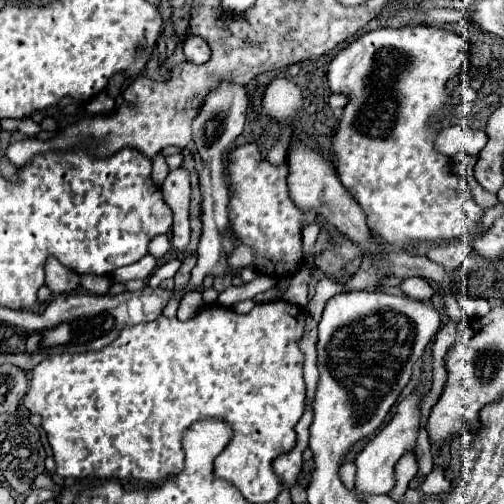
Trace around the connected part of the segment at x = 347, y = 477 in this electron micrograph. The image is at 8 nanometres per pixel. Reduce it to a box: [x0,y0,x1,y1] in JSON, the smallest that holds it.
[339,460,355,490]

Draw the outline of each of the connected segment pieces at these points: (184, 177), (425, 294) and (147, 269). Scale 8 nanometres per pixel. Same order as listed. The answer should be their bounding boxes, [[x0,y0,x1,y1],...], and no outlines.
[[161,168,189,252],[399,278,433,300],[111,256,157,282]]

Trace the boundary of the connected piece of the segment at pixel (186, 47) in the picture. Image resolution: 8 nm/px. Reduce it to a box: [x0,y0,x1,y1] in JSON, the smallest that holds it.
[183,34,211,64]

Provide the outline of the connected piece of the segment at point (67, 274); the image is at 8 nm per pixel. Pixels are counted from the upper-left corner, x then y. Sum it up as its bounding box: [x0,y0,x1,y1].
[45,256,79,294]

